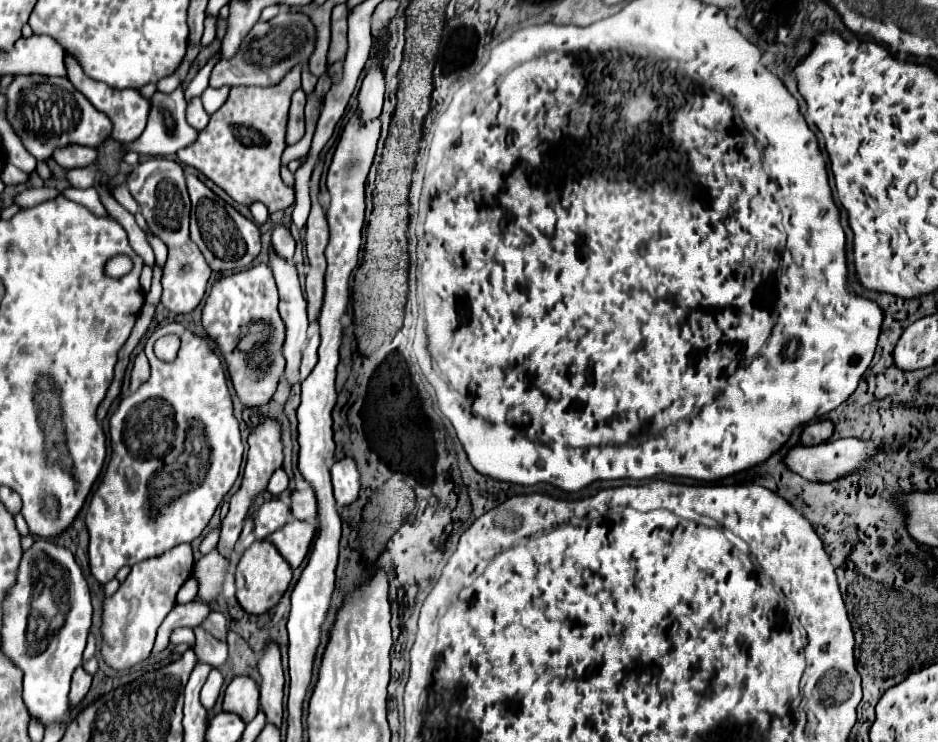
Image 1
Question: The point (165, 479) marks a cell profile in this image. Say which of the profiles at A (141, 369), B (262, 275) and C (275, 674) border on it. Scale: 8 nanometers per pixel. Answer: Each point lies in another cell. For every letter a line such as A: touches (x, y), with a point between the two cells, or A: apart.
A: touches (149, 371)
B: touches (222, 361)
C: apart

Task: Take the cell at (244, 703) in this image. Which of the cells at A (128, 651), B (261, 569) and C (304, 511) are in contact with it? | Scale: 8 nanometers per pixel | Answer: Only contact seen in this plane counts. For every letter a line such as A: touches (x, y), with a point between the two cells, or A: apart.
A: apart
B: apart
C: apart

